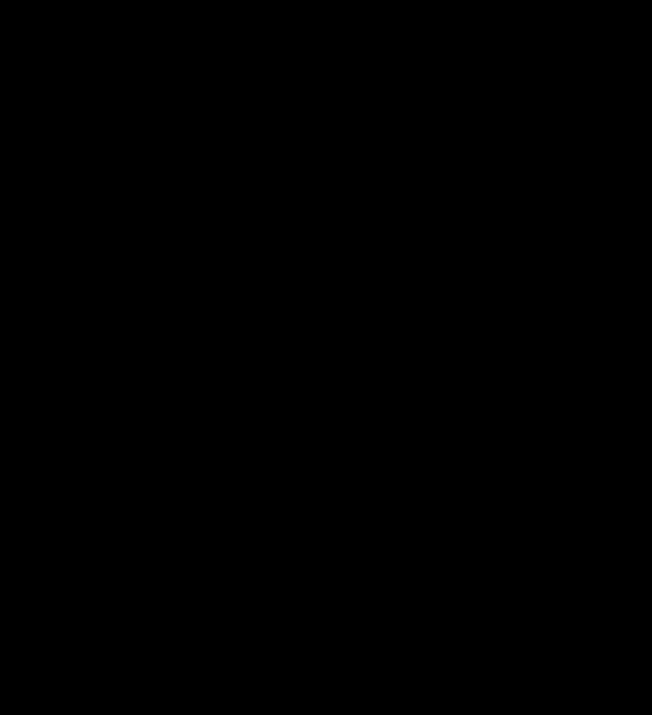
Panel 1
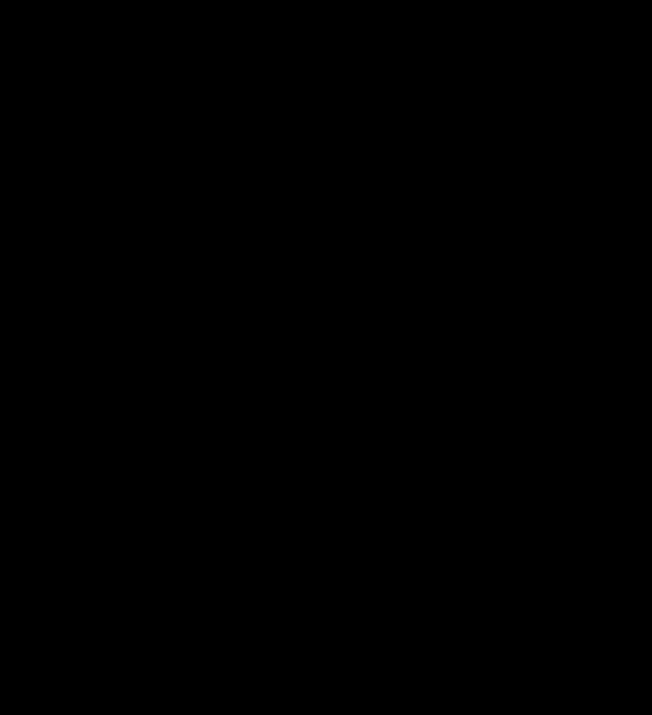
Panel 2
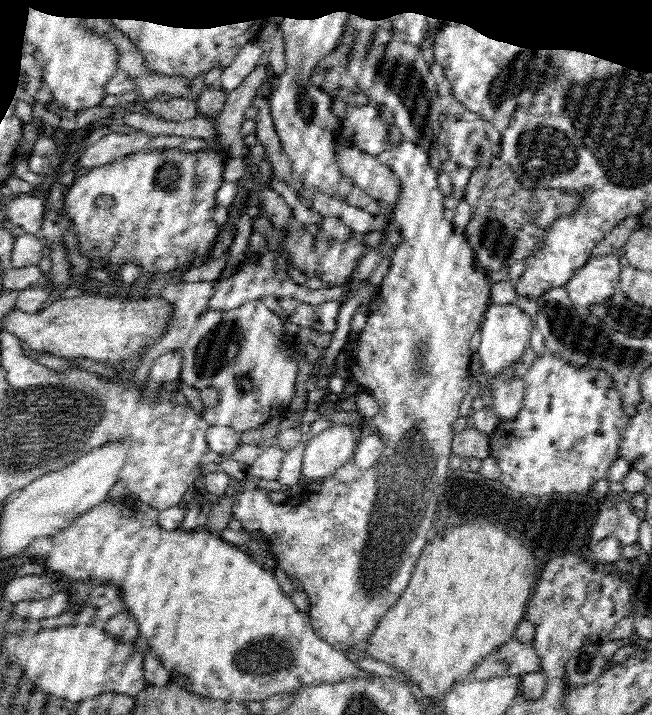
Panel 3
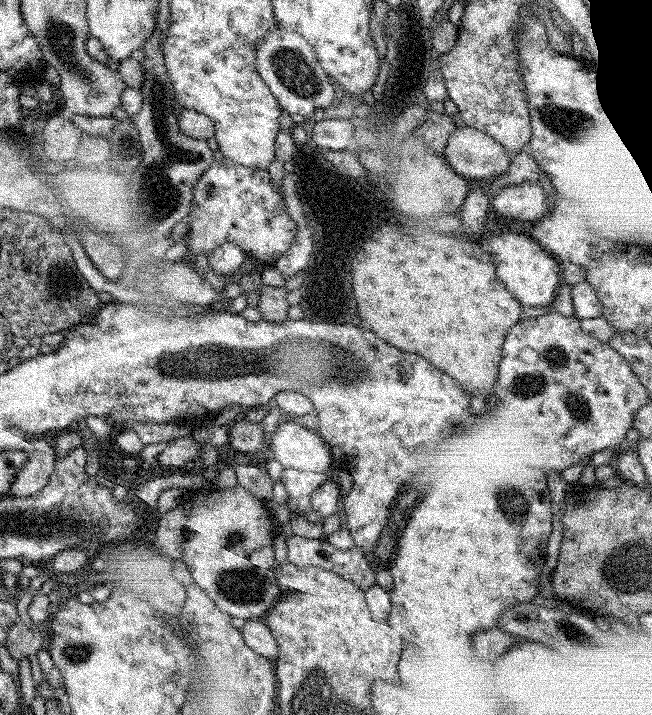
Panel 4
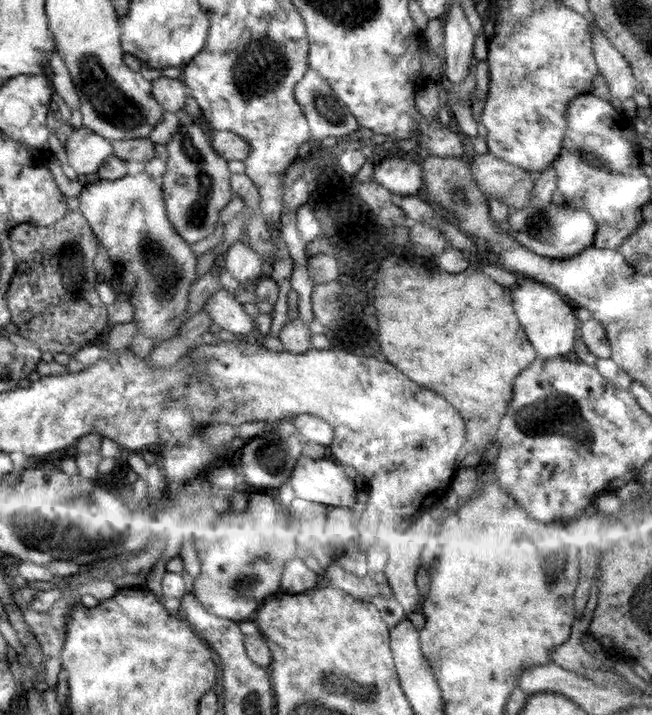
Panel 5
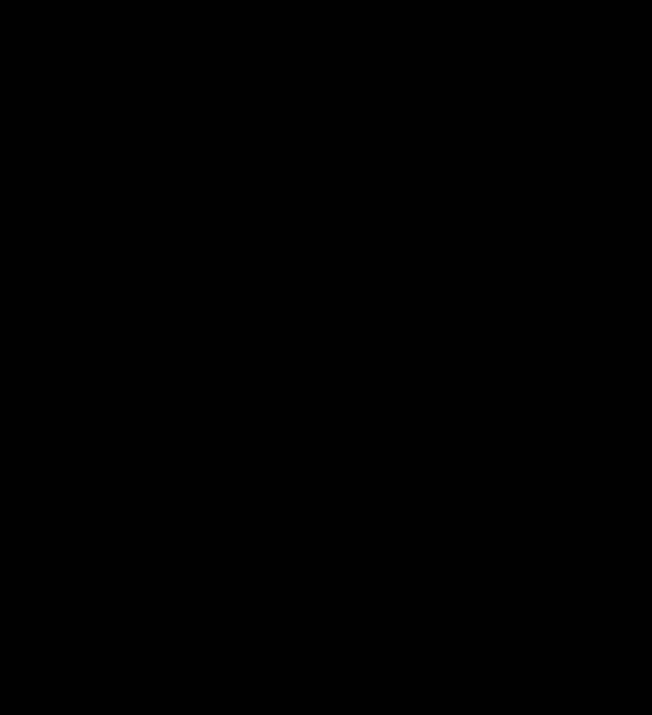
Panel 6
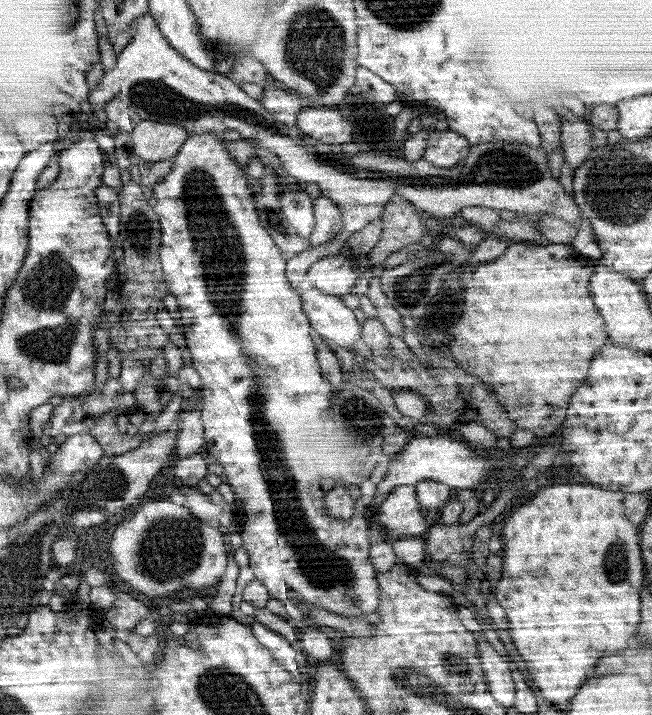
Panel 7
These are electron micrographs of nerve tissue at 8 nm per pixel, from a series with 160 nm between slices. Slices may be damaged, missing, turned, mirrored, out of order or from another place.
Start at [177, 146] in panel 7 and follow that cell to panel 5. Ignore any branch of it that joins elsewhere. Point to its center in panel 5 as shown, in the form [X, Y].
[86, 153]

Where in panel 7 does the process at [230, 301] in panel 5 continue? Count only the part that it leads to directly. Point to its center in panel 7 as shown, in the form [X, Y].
[329, 314]

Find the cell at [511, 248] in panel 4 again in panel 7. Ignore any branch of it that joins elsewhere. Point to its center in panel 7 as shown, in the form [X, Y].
[627, 312]

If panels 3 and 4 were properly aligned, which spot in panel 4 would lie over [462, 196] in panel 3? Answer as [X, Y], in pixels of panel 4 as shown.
[19, 339]

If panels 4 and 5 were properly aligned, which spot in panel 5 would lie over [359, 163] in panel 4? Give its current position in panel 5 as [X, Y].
[376, 191]

